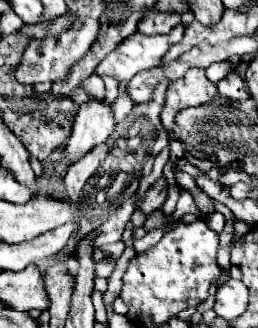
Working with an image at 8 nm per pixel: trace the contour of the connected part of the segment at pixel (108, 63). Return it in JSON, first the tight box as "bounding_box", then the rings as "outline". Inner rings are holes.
{"bounding_box":[96,23,184,81],"outline":[[[178,23],[170,33],[166,35],[142,35],[134,33],[120,47],[116,47],[104,61],[98,65],[96,75],[110,75],[118,81],[132,79],[136,73],[144,69],[158,67],[162,63],[162,57],[168,53],[168,49],[182,41],[184,25]]]}

